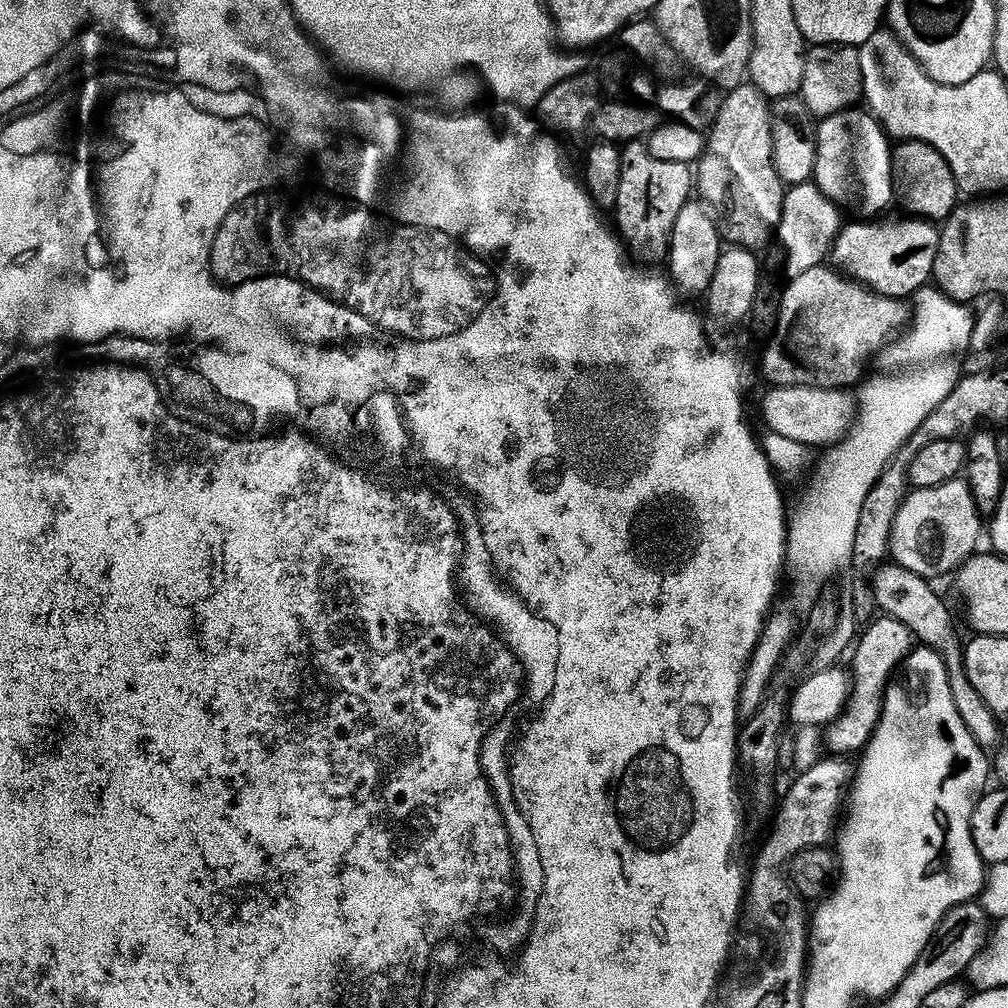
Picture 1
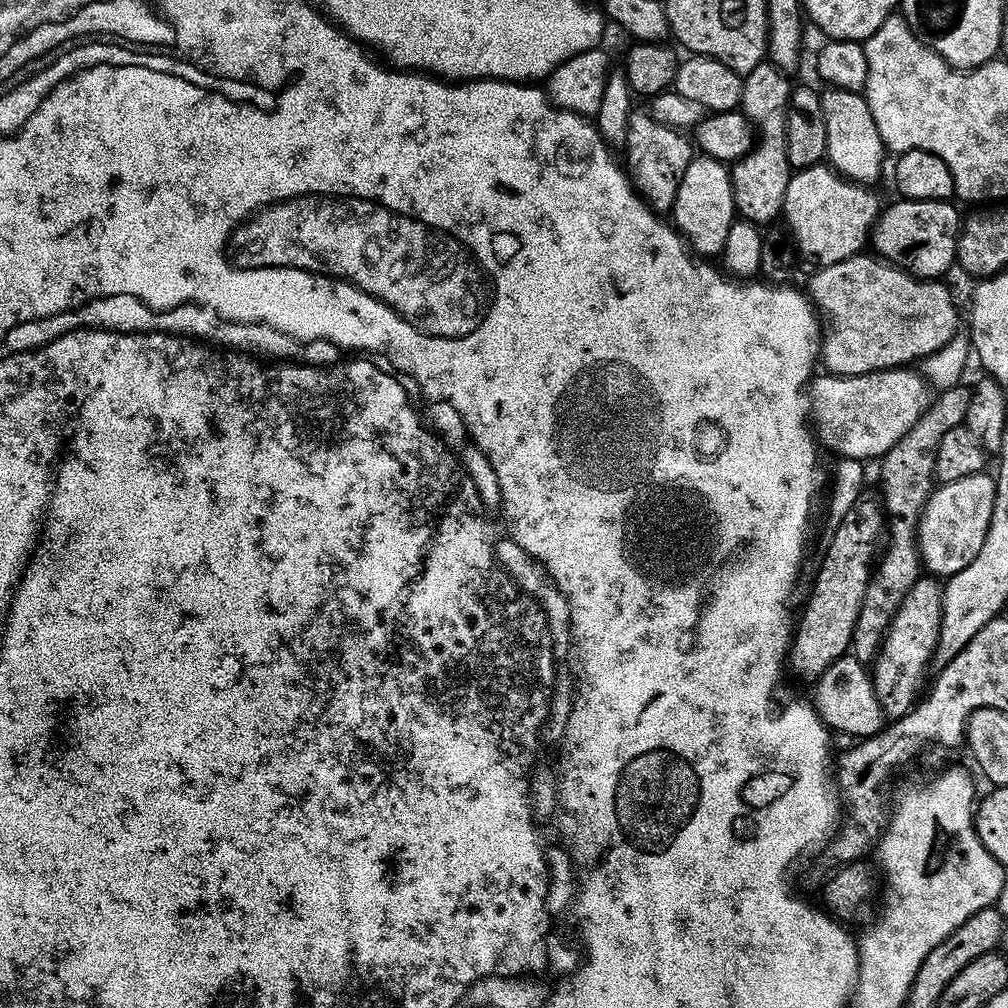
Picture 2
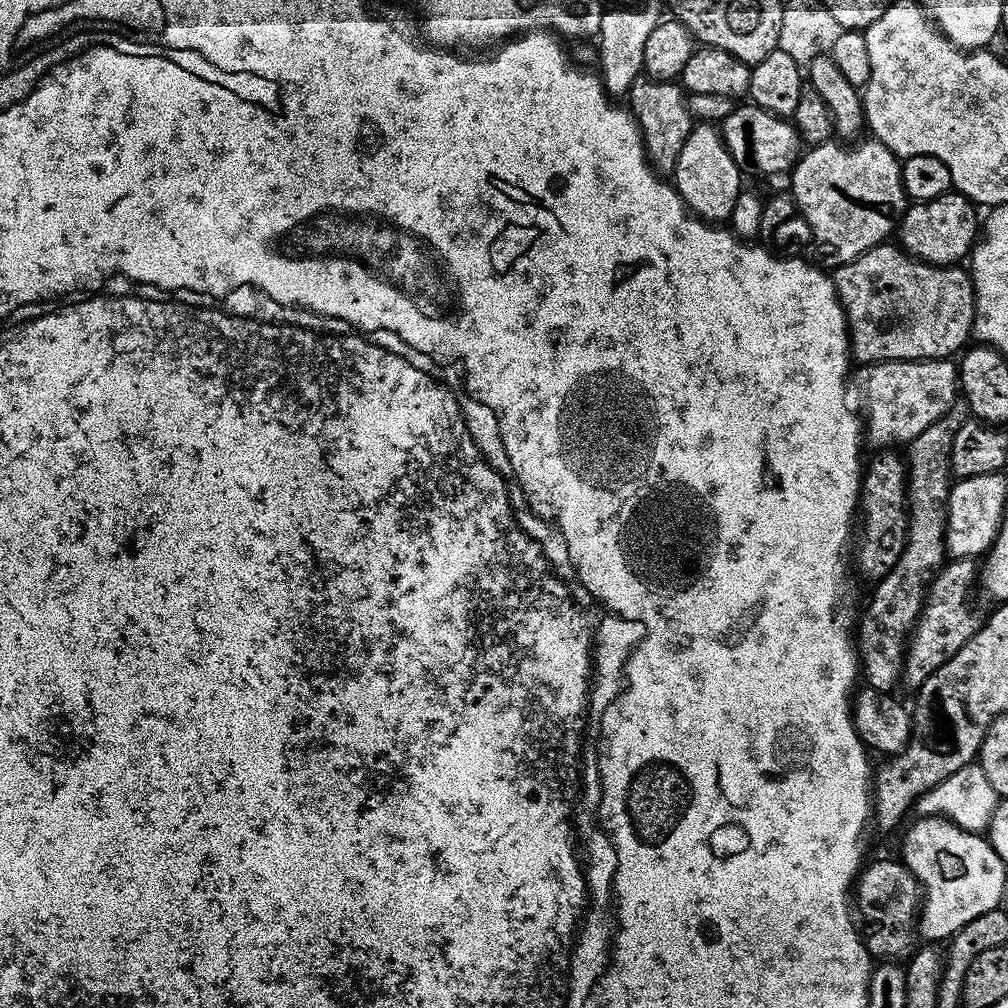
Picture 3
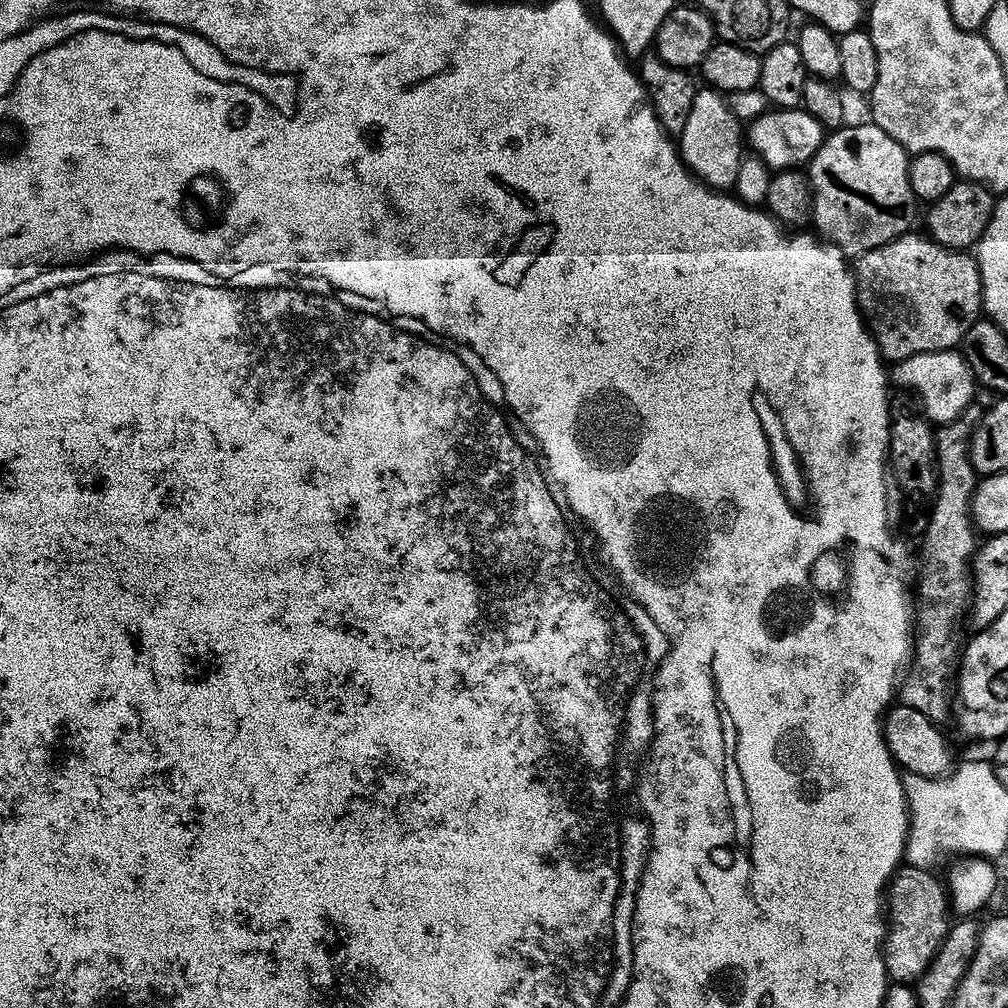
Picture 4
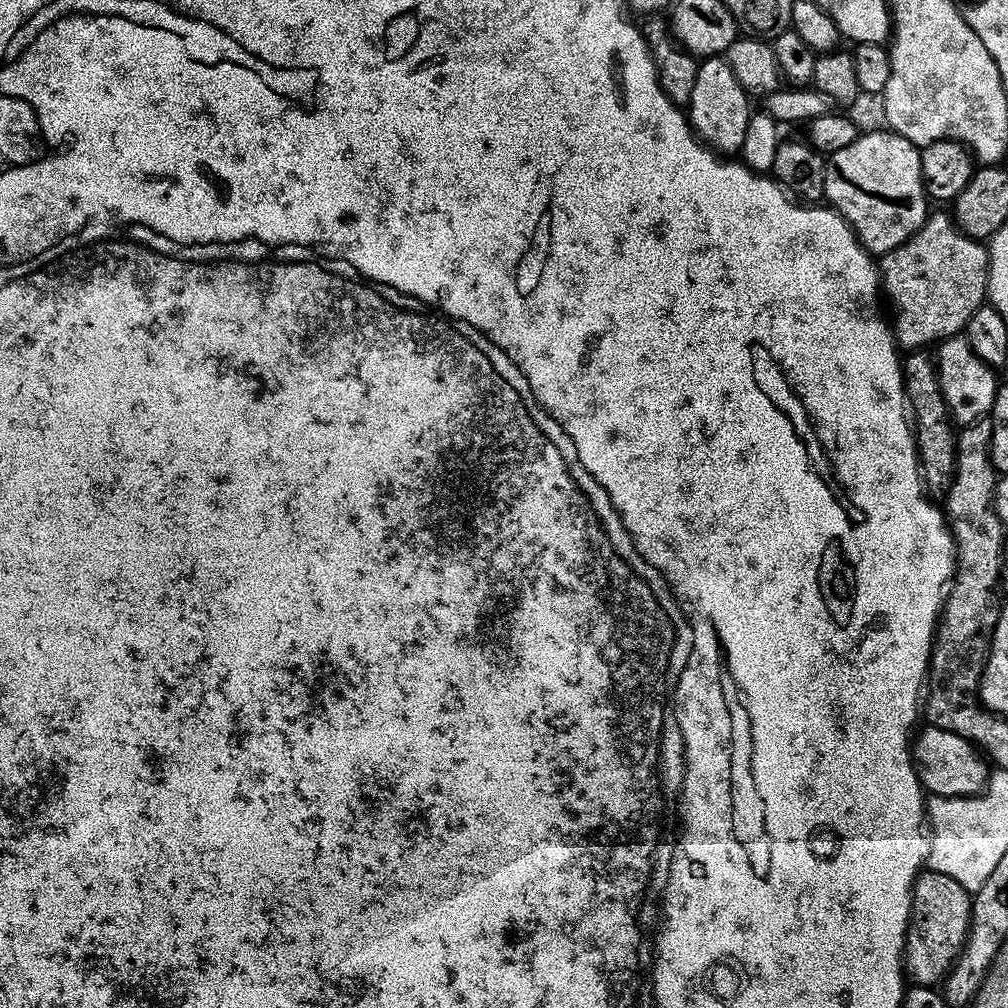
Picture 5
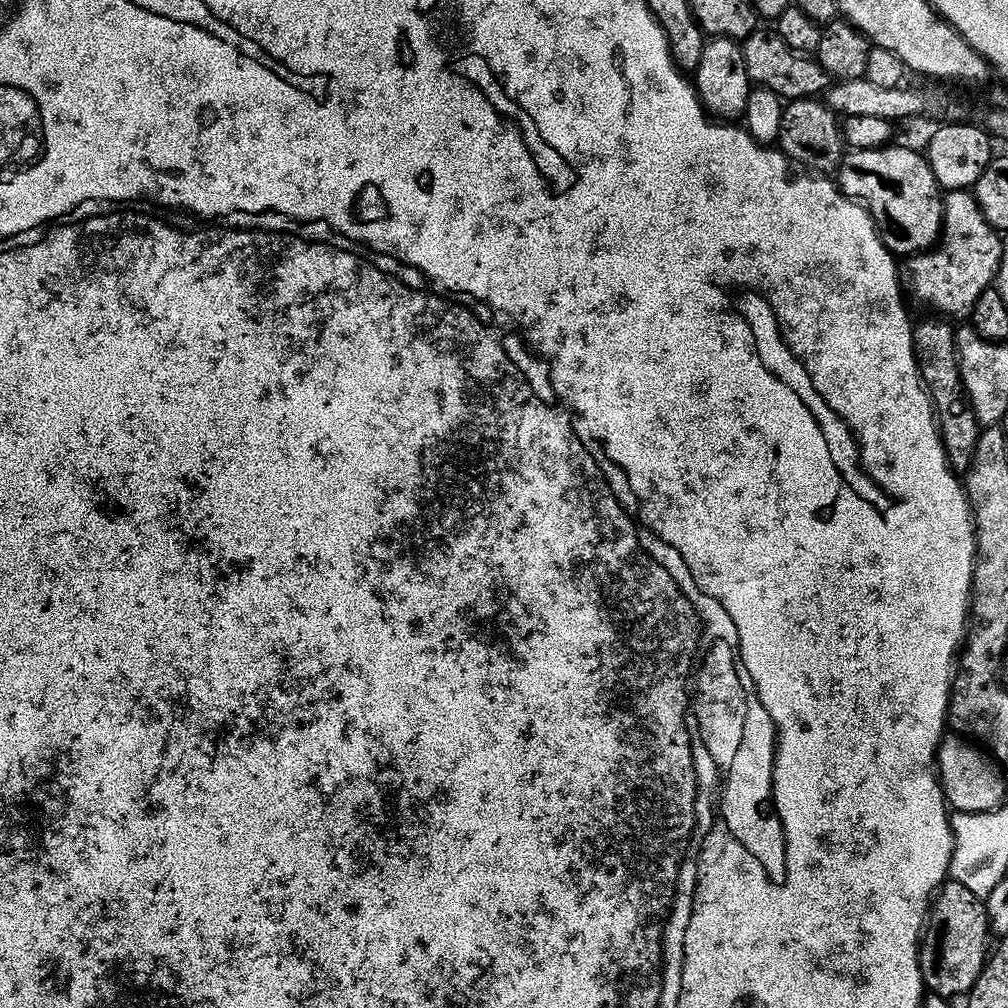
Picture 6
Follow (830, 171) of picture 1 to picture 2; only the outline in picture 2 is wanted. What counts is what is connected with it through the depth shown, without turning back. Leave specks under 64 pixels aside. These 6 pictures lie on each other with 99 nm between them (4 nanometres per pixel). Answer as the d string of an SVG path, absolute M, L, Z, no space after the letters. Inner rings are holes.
M825 87L820 92L822 118L826 118L826 160L839 175L860 186L872 186L880 176L886 149L874 126L874 114L870 114L868 101L860 92L845 88Z

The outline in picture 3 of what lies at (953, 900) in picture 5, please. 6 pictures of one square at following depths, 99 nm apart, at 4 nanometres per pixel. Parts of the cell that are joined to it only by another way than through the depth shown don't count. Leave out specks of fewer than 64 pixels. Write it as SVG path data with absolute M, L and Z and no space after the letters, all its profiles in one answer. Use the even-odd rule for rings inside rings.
M869 859L854 885L854 912L869 956L880 962L904 962L918 944L922 889L912 871L899 859Z

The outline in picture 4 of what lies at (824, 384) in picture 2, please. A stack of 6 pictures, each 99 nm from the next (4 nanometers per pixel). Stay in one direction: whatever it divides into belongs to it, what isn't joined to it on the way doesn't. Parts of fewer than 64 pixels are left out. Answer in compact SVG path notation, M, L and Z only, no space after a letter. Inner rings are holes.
M956 348L914 354L905 360L895 361L890 368L890 380L895 387L897 384L908 392L916 391L920 395L921 406L919 407L923 415L936 426L954 422L954 418L961 416L968 405L973 403L975 396L972 395L978 392L978 385L972 376L970 366Z

